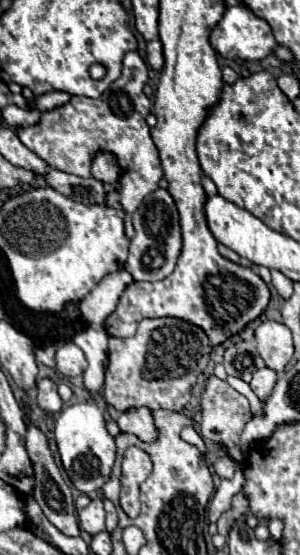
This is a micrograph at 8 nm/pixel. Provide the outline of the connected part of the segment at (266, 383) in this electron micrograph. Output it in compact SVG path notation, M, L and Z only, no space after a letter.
M258 369L256 373L254 373L254 377L252 377L252 381L250 381L250 387L252 387L252 391L258 395L258 399L262 401L262 403L266 403L266 399L272 395L272 389L274 389L274 385L276 385L276 379L278 379L278 375L276 375L276 371L272 371L272 369Z

